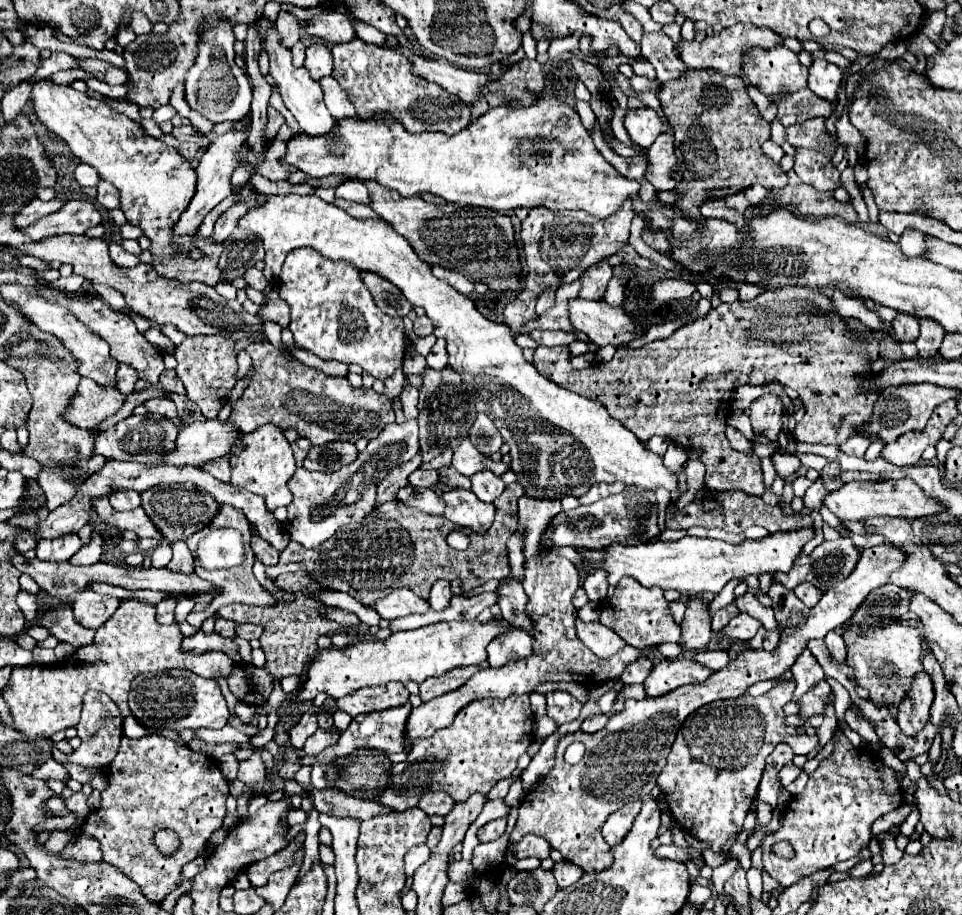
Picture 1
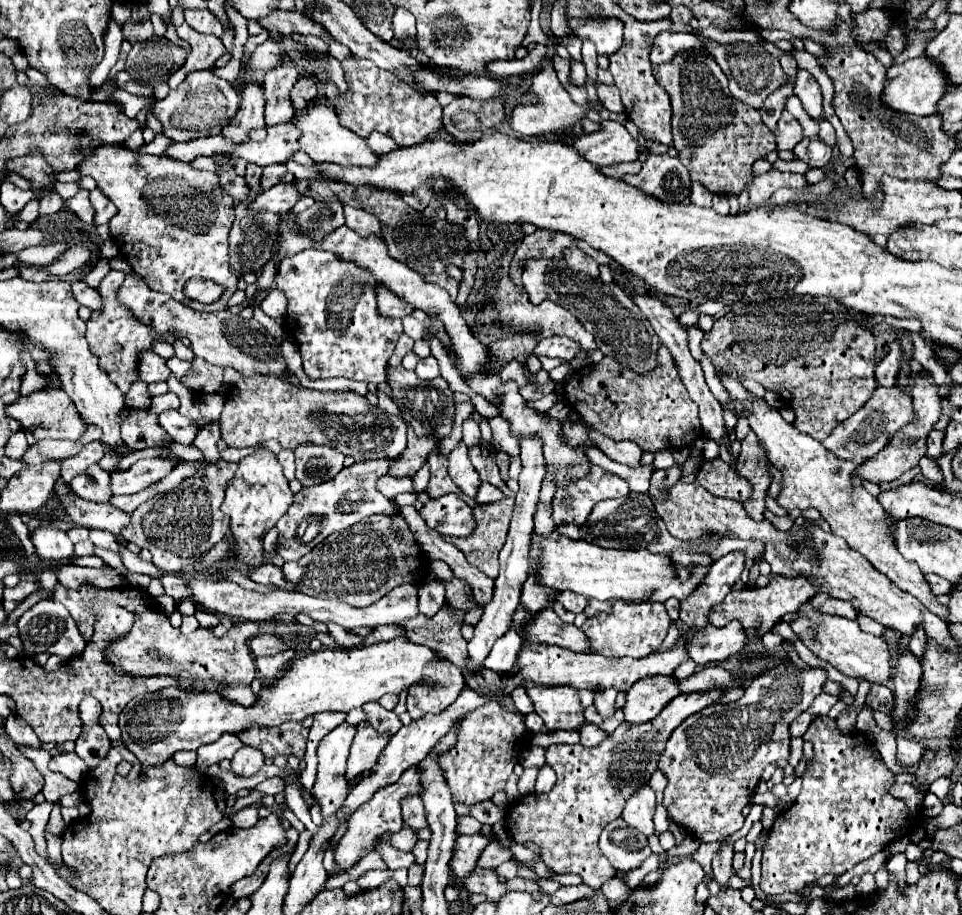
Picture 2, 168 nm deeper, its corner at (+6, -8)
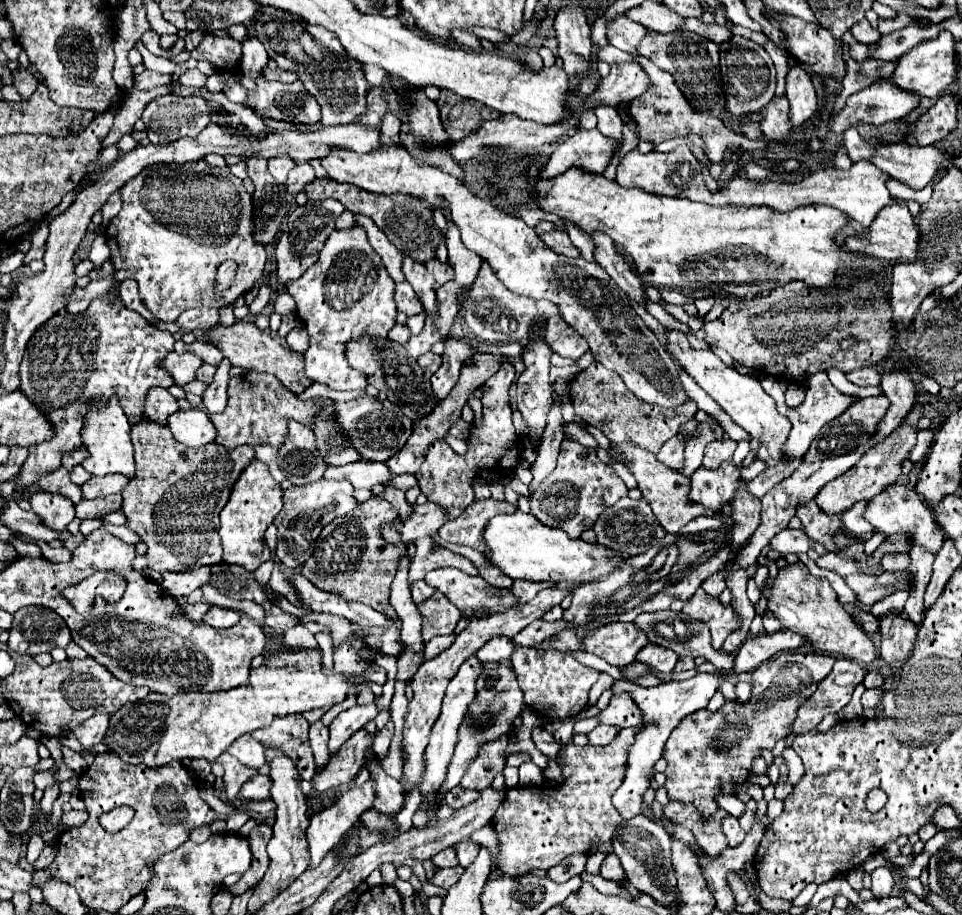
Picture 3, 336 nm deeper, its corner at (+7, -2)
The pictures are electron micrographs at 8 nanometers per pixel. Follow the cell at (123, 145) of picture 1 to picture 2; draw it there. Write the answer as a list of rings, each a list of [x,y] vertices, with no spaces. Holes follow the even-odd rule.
[[[102,145],[94,151],[88,151],[84,161],[78,165],[80,175],[90,175],[96,179],[98,189],[118,207],[118,215],[110,221],[110,235],[120,255],[132,265],[132,271],[140,275],[152,291],[166,293],[172,299],[196,309],[196,311],[218,311],[224,309],[228,299],[238,291],[236,283],[244,275],[232,275],[228,267],[228,231],[234,223],[234,199],[222,189],[216,173],[198,171],[188,163],[178,163],[166,157],[142,155],[130,151],[122,145]],[[204,277],[214,283],[224,285],[224,297],[212,305],[202,305],[192,299],[186,299],[182,289],[188,279]]]

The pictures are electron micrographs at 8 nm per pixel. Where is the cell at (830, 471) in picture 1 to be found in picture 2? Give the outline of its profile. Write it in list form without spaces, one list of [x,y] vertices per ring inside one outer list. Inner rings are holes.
[[[752,393],[748,399],[738,401],[730,397],[730,401],[734,407],[734,415],[748,419],[748,425],[756,433],[760,447],[764,447],[770,465],[782,473],[782,485],[780,485],[776,503],[786,511],[792,511],[792,509],[802,511],[810,507],[818,509],[820,515],[830,525],[832,535],[846,539],[846,543],[854,551],[862,553],[896,587],[914,595],[930,611],[946,619],[946,605],[940,605],[936,597],[930,593],[930,587],[924,581],[918,565],[902,559],[902,555],[894,547],[894,537],[892,537],[894,523],[886,521],[882,505],[874,501],[874,497],[860,483],[850,481],[850,471],[854,471],[856,463],[846,463],[842,459],[834,459],[832,455],[826,455],[826,449],[816,439],[810,439],[810,435],[798,431],[792,423],[786,423],[780,415],[780,409],[766,403],[764,397],[758,397]]]

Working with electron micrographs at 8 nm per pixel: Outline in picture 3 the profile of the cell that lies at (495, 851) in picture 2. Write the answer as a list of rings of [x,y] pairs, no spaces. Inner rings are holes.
[[[461,841],[455,845],[455,849],[457,849],[457,857],[459,857],[461,867],[469,867],[475,861],[477,849],[481,849],[481,845],[475,841]]]

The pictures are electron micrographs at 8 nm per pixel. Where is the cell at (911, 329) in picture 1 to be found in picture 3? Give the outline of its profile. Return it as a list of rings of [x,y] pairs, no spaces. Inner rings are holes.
[[[873,367],[857,369],[857,371],[849,373],[849,375],[847,375],[847,379],[849,379],[851,383],[859,385],[859,387],[869,387],[869,385],[879,387],[879,385],[881,385],[881,375],[879,375],[879,371],[877,371],[877,369],[873,369]]]

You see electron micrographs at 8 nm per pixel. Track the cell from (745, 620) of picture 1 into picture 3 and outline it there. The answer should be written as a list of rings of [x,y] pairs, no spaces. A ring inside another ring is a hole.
[[[655,611],[655,613],[641,613],[635,623],[647,633],[649,643],[669,647],[677,655],[691,655],[691,657],[705,657],[709,663],[713,663],[719,669],[731,669],[733,665],[733,655],[725,653],[725,649],[713,649],[711,645],[711,633],[709,627],[703,621],[693,621],[685,617],[685,613],[675,613],[675,611]]]

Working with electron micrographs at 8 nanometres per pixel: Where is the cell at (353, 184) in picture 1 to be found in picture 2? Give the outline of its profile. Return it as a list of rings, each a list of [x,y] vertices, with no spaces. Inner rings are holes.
[[[344,207],[344,215],[346,215],[346,225],[356,231],[360,237],[370,237],[376,235],[382,239],[382,225],[378,223],[378,219],[362,209],[356,207]]]

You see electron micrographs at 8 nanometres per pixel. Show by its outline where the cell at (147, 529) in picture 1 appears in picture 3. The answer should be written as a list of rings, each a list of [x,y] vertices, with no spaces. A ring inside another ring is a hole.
[[[59,467],[59,469],[53,471],[51,475],[43,477],[43,479],[39,481],[39,485],[41,485],[41,489],[45,489],[45,491],[49,491],[49,493],[57,493],[57,495],[63,495],[63,497],[71,499],[73,505],[77,505],[79,501],[83,501],[83,497],[81,497],[81,487],[75,485],[75,483],[71,483],[69,473],[67,473],[65,467]]]

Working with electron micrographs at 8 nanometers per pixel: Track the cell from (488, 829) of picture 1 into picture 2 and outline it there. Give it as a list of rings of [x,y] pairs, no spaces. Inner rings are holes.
[[[470,835],[470,837],[458,837],[454,843],[454,855],[450,859],[450,869],[454,871],[456,877],[466,877],[470,875],[470,871],[474,871],[476,867],[476,859],[482,853],[482,849],[488,845],[490,841],[484,835]]]

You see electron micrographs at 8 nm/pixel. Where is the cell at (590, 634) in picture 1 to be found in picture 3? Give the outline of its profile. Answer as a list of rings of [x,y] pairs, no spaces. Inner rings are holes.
[[[445,567],[433,569],[425,575],[425,581],[441,591],[457,609],[471,609],[473,615],[493,615],[517,609],[517,597],[509,593],[509,587],[487,585],[479,575],[467,575],[459,569]]]

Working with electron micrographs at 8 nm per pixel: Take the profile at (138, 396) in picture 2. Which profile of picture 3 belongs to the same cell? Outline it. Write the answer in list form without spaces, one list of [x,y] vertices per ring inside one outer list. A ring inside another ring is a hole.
[[[149,389],[149,397],[145,397],[145,415],[151,421],[167,423],[169,413],[175,413],[177,409],[177,399],[171,397],[167,389]]]

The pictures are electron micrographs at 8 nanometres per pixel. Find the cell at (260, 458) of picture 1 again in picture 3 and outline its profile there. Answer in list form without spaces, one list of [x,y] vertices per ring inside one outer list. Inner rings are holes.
[[[253,459],[243,471],[241,477],[235,481],[231,489],[231,497],[227,505],[221,509],[221,543],[223,543],[223,561],[229,565],[241,565],[249,571],[255,571],[261,563],[269,561],[271,551],[265,543],[265,529],[273,523],[275,515],[283,509],[283,489],[281,485],[271,477],[269,467]]]

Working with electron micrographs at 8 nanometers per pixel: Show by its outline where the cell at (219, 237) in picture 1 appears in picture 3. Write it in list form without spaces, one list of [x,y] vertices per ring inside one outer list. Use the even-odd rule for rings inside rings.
[[[301,163],[295,165],[287,177],[287,193],[289,195],[297,195],[307,183],[311,183],[315,179],[315,171],[309,163]]]

